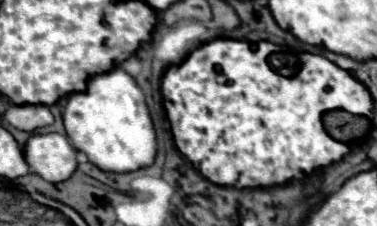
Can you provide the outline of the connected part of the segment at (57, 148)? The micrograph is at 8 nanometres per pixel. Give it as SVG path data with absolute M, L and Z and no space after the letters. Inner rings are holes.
M60 133L32 135L24 147L24 157L30 173L44 177L50 183L66 181L78 167L76 149L68 137Z

